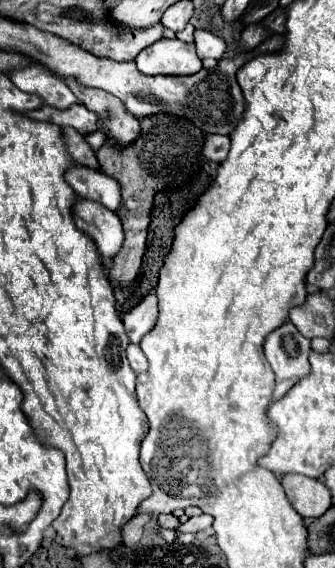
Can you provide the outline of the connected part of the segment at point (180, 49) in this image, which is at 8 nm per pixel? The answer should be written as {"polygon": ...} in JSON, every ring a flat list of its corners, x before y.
{"polygon":[[158,39,138,53,136,65,146,75,192,75,202,69,194,45,180,39]]}

